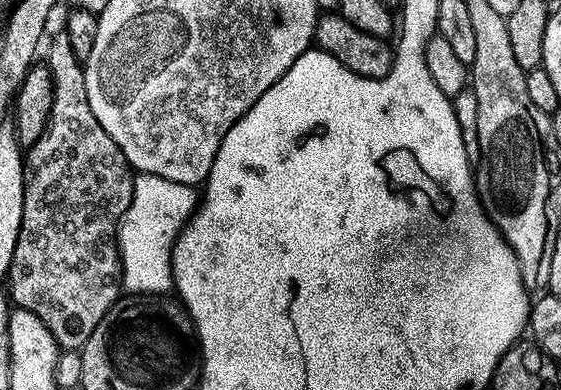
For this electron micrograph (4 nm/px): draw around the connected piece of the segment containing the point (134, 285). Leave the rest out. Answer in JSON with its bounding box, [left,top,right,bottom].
[118,174,200,296]

